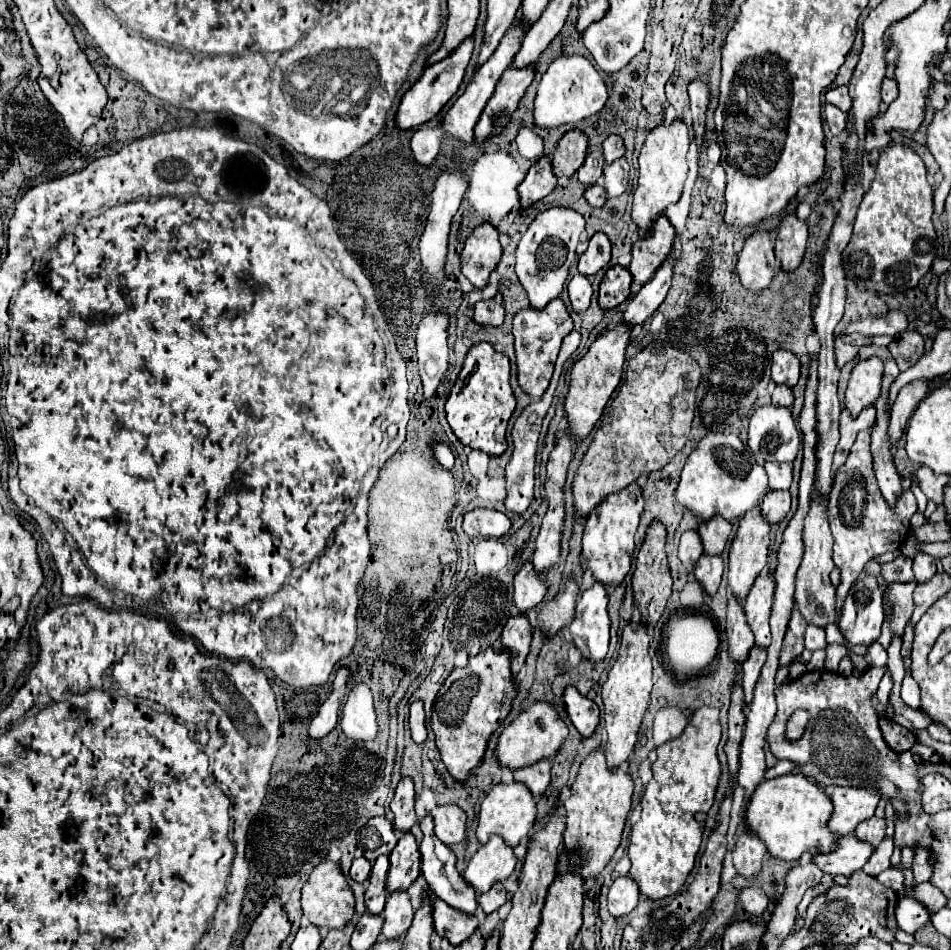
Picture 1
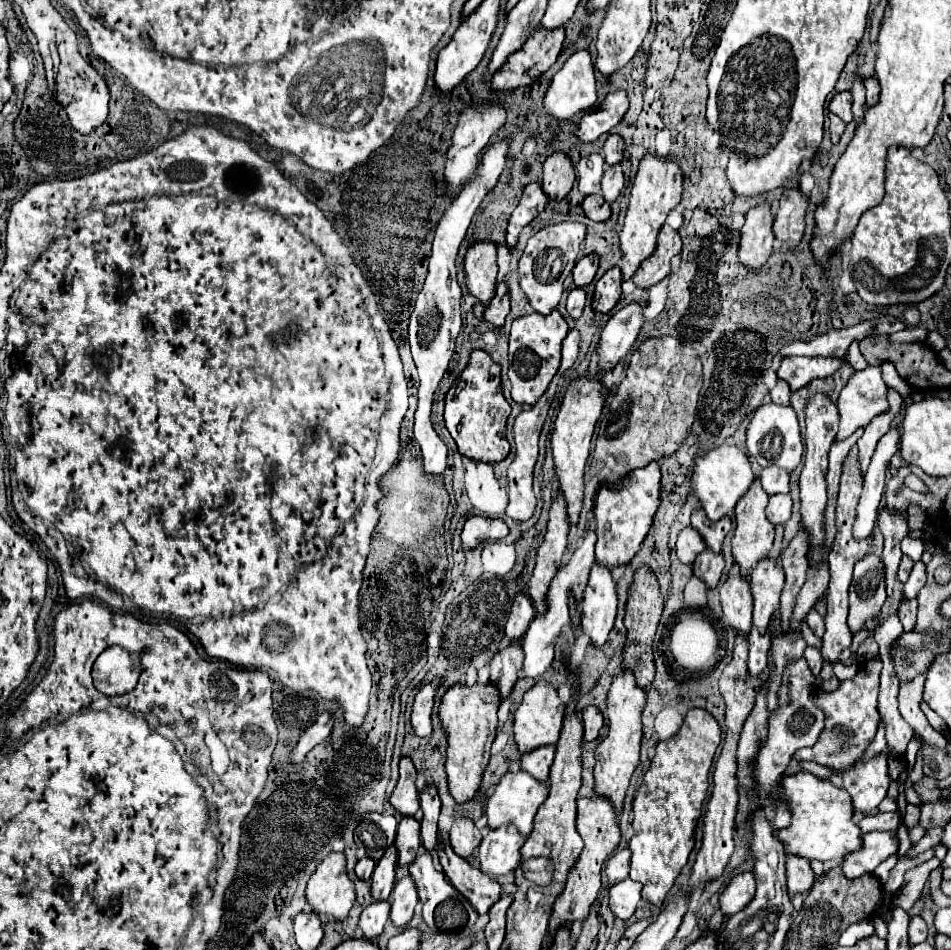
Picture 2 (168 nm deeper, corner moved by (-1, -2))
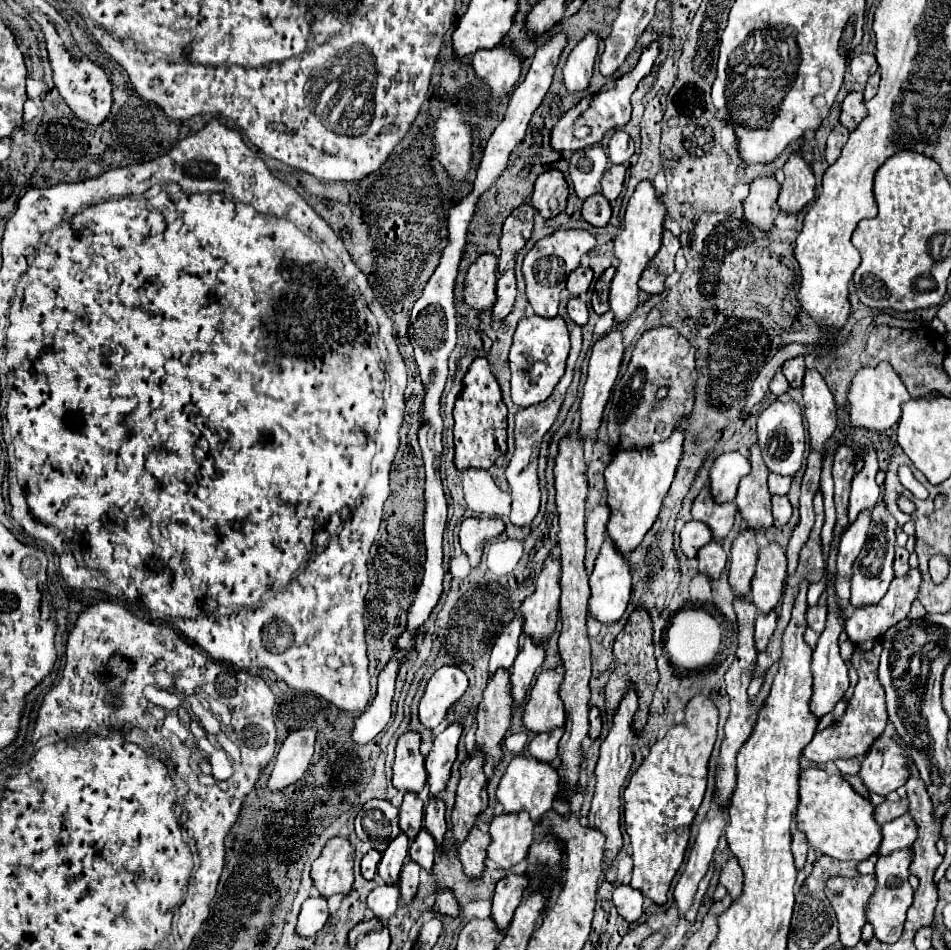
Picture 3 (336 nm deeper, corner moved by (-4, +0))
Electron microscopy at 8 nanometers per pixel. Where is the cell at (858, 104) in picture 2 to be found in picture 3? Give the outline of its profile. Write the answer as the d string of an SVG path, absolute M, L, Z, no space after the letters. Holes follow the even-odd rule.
M862 53L862 55L856 55L856 57L850 59L850 73L856 79L856 83L860 83L862 87L866 85L868 77L872 73L876 73L876 69L878 69L876 57L870 55L870 53Z

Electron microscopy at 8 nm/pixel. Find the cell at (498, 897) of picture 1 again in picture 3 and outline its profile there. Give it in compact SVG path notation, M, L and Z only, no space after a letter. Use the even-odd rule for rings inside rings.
M430 799L428 807L426 807L426 815L424 815L424 827L428 829L428 833L432 833L432 837L436 839L436 845L440 849L446 849L446 817L444 817L444 801L442 799Z

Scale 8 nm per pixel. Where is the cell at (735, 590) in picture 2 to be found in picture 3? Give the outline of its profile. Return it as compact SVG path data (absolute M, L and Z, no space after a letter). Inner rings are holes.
M746 529L734 539L732 551L730 551L728 579L730 579L734 597L746 599L750 595L750 581L754 577L756 559L758 559L758 545L754 539L754 531Z

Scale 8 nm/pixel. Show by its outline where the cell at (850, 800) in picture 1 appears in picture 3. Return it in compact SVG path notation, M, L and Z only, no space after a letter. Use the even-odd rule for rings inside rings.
M878 737L862 759L860 779L870 793L888 795L908 779L906 757L892 737Z

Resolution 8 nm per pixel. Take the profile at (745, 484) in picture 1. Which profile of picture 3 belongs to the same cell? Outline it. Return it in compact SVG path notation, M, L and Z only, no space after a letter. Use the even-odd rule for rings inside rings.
M722 453L710 467L710 491L716 503L736 499L738 483L748 473L750 461L740 453Z

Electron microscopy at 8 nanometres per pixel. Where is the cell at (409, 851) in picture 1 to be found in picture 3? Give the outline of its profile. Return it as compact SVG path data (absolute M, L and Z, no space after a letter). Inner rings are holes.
M406 793L400 807L400 829L410 841L414 841L422 825L424 825L424 803L414 793Z

